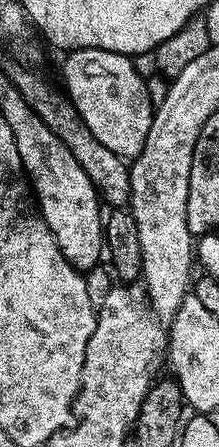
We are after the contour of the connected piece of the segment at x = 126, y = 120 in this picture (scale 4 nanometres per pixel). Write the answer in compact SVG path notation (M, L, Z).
M76 49L65 54L66 62L62 65L62 81L66 84L65 96L74 110L77 111L88 132L91 133L108 151L112 151L121 159L137 157L144 147L144 139L148 139L148 131L152 127L152 119L156 108L150 102L150 93L146 90L146 81L138 74L131 58L124 53L109 53L103 49Z

